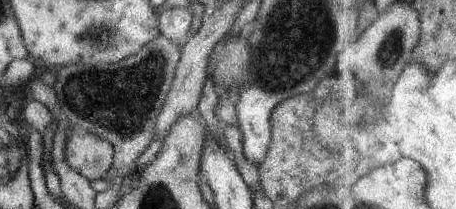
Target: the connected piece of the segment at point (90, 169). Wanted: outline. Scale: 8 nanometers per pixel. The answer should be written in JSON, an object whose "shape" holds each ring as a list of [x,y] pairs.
{"shape":[[[77,130],[67,138],[65,159],[88,182],[105,179],[113,165],[113,145],[97,135],[81,135]]]}

